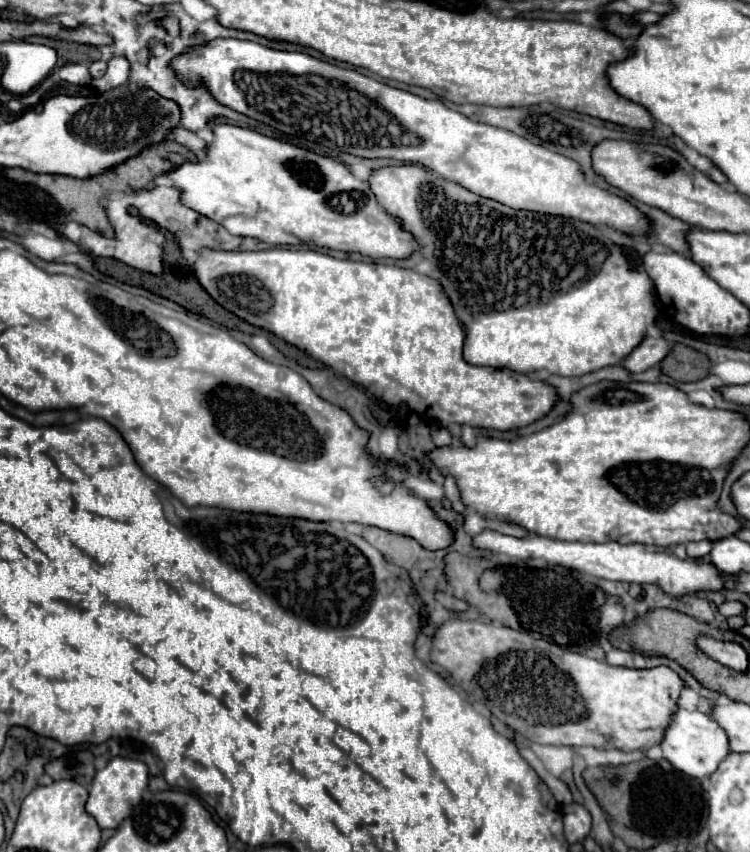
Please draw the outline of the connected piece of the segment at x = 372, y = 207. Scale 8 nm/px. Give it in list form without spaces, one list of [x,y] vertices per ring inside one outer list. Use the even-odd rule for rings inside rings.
[[[217,125],[213,135],[215,139],[207,149],[207,161],[183,163],[167,177],[177,183],[181,201],[187,207],[217,221],[229,233],[255,237],[269,245],[289,245],[289,241],[297,237],[301,243],[361,253],[371,259],[409,259],[419,249],[415,237],[403,229],[395,215],[387,215],[387,211],[379,207],[369,185],[353,177],[343,163],[235,125]]]

